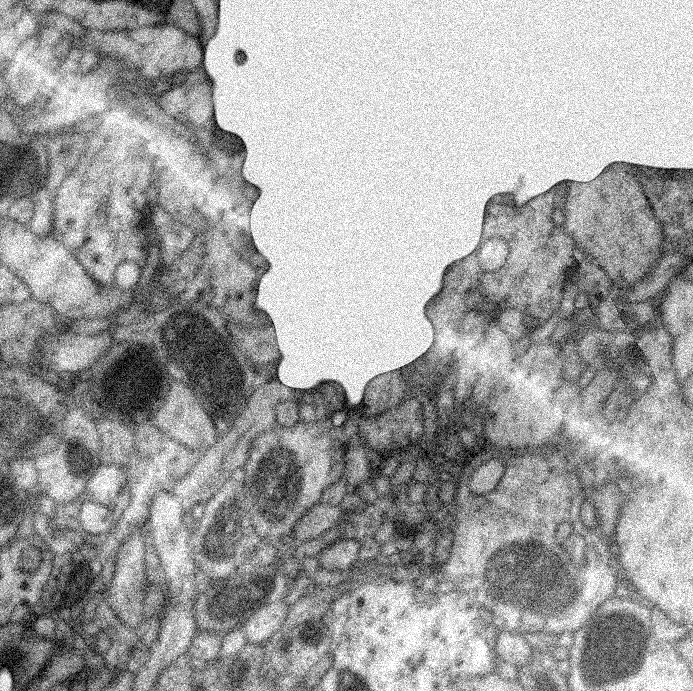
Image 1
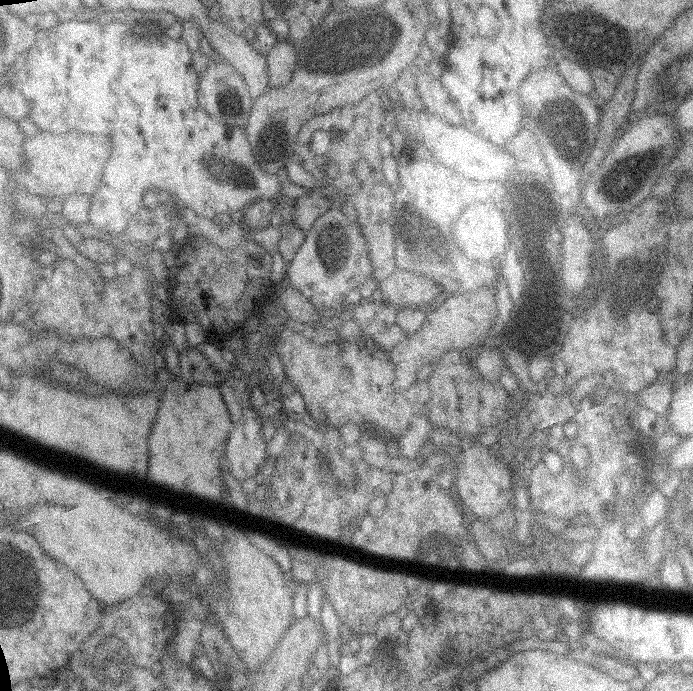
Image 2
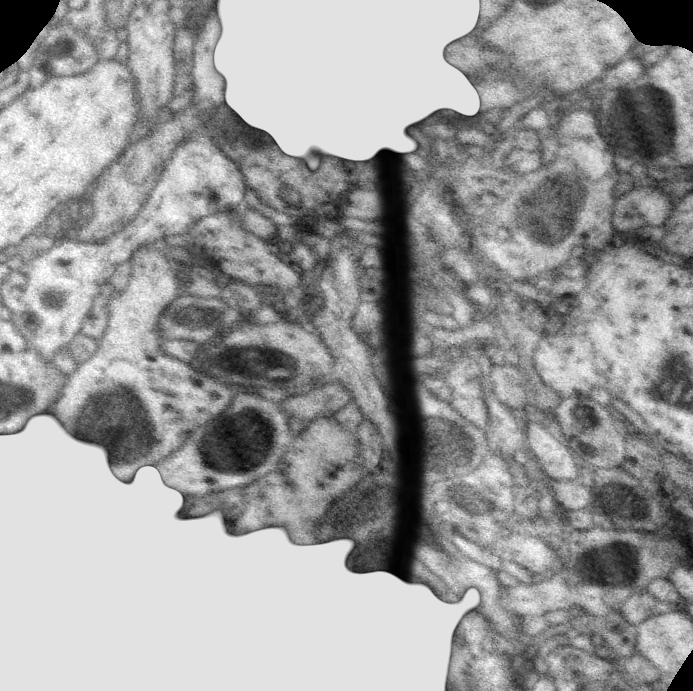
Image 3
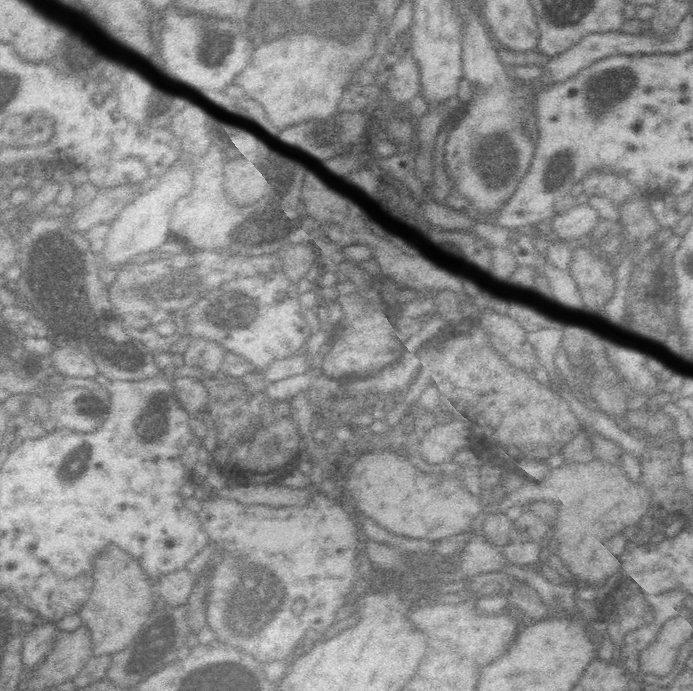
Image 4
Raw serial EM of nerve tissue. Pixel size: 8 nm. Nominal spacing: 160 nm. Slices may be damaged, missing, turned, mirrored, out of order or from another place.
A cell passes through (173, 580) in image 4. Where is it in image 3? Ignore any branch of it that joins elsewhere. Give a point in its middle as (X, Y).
(644, 205)

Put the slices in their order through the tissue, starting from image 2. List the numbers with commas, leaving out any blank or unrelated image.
2, 4, 1, 3

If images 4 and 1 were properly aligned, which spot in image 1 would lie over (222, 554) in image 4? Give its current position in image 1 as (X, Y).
(488, 581)

